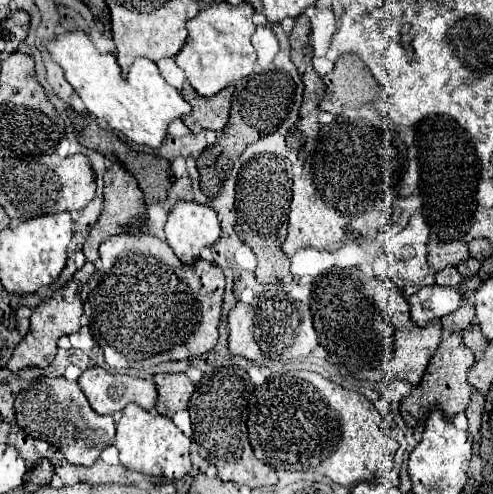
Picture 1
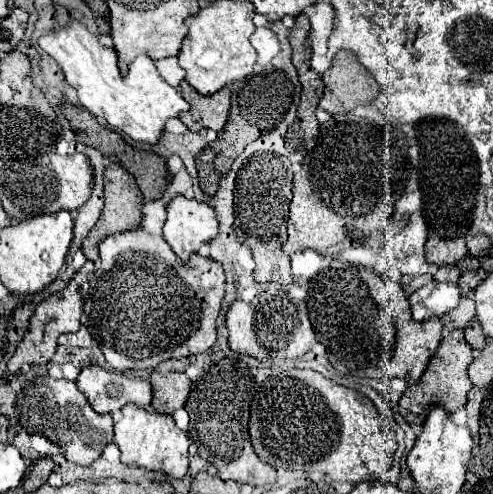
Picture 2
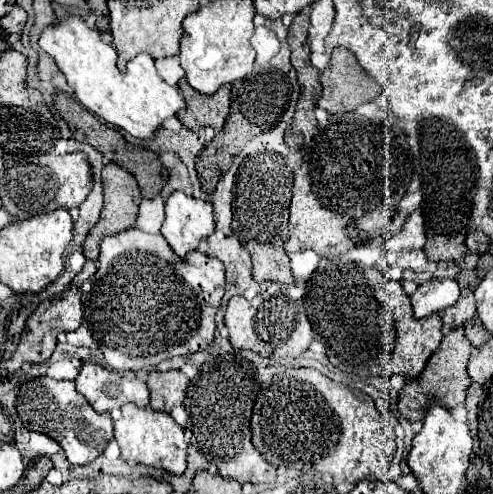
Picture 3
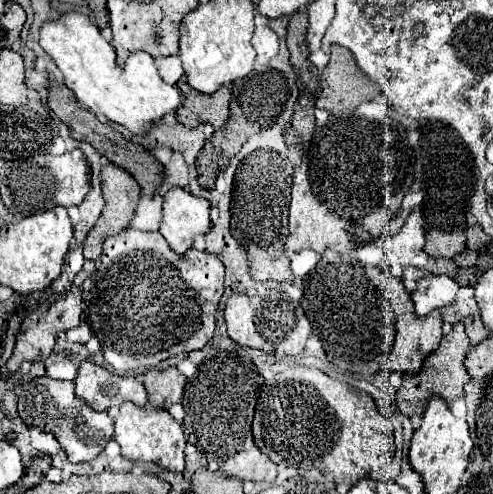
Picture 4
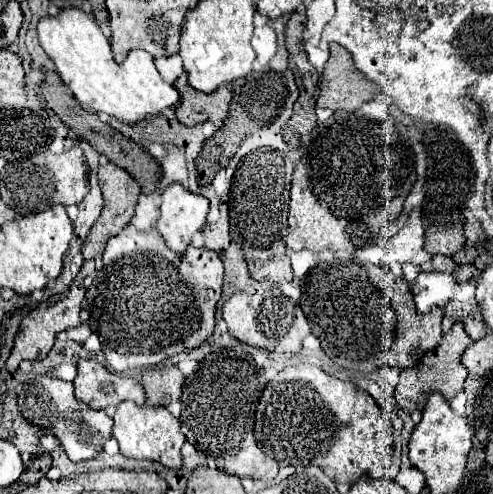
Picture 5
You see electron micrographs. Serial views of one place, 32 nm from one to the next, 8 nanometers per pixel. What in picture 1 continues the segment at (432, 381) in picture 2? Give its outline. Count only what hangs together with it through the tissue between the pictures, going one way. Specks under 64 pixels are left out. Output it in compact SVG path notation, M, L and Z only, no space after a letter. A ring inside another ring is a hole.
M450 334L446 340L440 342L436 354L432 356L432 360L422 376L422 382L418 386L414 386L412 394L400 402L400 412L402 412L404 422L410 428L422 430L426 424L426 418L430 416L432 410L442 410L442 414L448 420L452 420L456 414L464 412L470 406L470 394L472 394L472 386L468 384L468 378L466 378L468 368L472 368L472 352L464 346L460 334Z

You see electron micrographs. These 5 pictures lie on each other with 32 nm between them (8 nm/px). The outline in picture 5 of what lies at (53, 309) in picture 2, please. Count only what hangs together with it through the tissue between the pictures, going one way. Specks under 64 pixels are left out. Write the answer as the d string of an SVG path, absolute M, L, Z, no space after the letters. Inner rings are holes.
M84 260L82 270L80 270L78 276L74 278L72 288L68 290L66 296L54 296L54 298L50 296L46 302L40 302L38 308L32 310L32 312L22 320L20 330L18 330L18 334L16 334L16 340L14 340L12 354L10 354L8 362L6 362L8 372L16 372L22 360L42 360L42 358L46 358L46 354L48 354L50 348L54 346L56 334L80 324L80 310L82 310L82 300L84 300L82 282L84 282L84 278L88 278L90 274L94 274L94 260Z

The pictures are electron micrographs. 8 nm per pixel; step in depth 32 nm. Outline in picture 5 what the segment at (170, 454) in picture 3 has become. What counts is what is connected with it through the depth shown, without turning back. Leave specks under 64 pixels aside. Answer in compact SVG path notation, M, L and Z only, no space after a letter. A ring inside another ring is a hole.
M122 402L114 416L114 432L112 436L120 444L120 452L126 458L140 458L140 460L154 460L166 468L180 470L182 468L182 444L186 436L180 432L180 422L162 406L136 406L134 402Z

